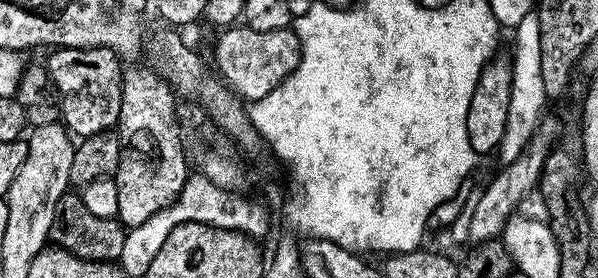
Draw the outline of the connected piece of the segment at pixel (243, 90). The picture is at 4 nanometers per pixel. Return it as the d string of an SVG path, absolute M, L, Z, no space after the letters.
M230 26L220 33L213 56L217 59L216 71L222 80L246 102L252 102L271 94L275 86L282 84L297 69L301 57L301 43L292 27L279 30L251 30L244 26Z

